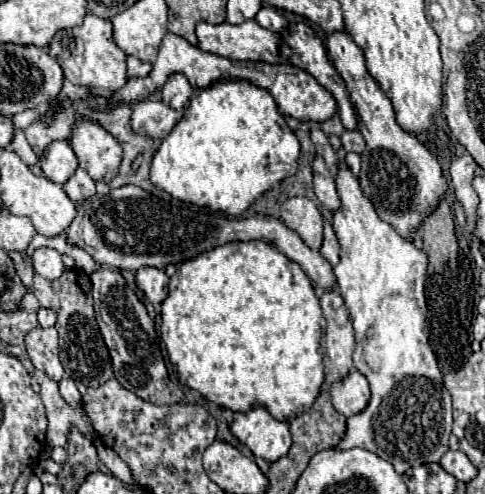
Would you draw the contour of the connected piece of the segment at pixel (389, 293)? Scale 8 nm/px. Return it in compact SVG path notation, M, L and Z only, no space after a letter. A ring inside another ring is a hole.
M341 164L341 172L337 174L335 182L343 210L333 214L333 230L341 246L341 260L333 270L353 322L356 340L353 363L371 386L369 406L361 414L347 420L345 440L337 448L369 448L371 452L377 452L381 458L389 460L397 474L405 474L413 466L439 462L439 458L449 450L449 434L453 424L451 396L443 386L443 374L437 366L437 357L429 346L429 334L425 330L427 254L415 248L413 242L401 238L393 226L385 224L377 212L373 212L373 204L365 200L357 178L345 164Z

